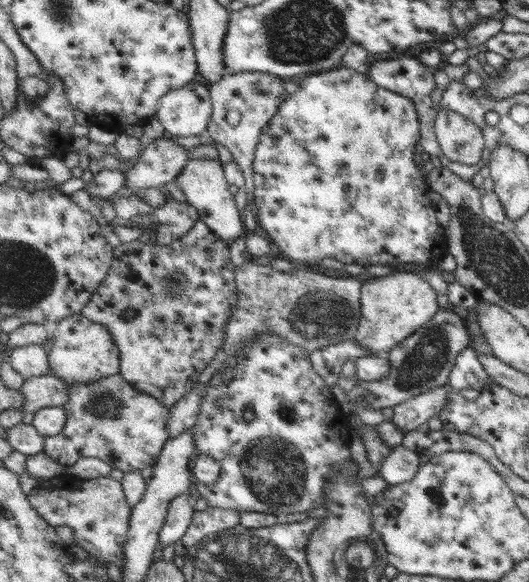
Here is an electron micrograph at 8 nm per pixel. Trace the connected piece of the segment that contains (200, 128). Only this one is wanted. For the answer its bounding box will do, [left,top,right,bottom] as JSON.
[157,79,213,137]

